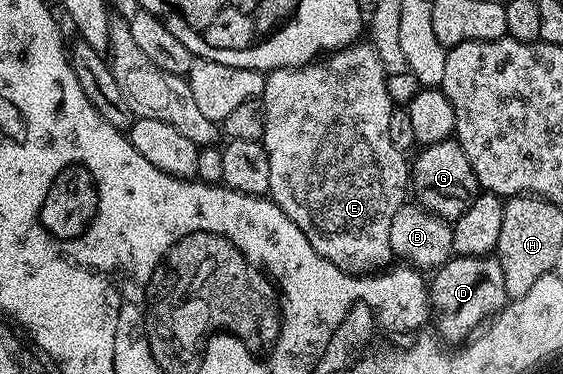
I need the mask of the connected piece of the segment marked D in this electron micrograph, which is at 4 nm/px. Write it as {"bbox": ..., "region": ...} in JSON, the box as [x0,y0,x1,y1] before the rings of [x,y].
{"bbox":[428,256,510,344],"region":[[[453,256],[431,275],[428,301],[430,318],[437,335],[445,343],[452,342],[448,344],[467,343],[471,339],[468,337],[485,325],[487,314],[499,315],[510,301],[506,279],[502,277],[502,264],[495,256]]]}

